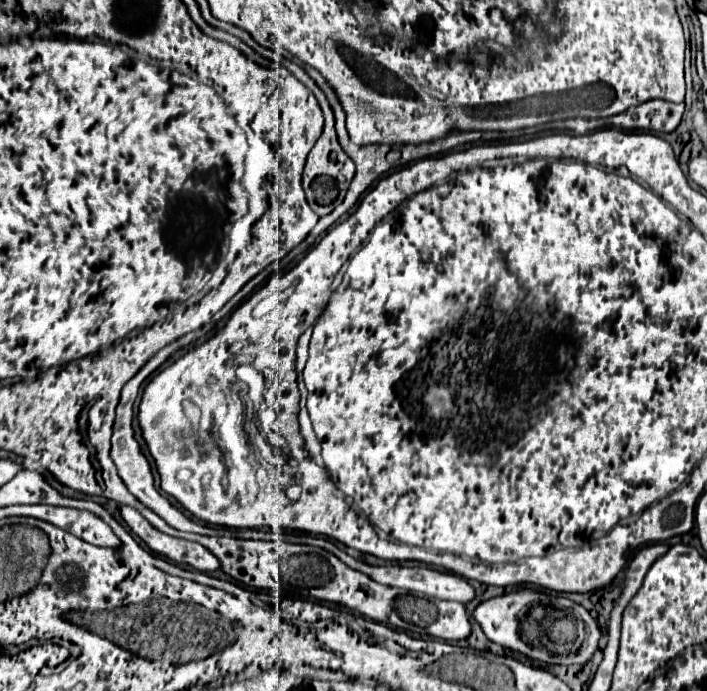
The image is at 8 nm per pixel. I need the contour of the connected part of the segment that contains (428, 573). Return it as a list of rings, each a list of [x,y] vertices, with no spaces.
[[[292,530],[292,542],[296,544],[312,544],[312,546],[320,546],[332,554],[336,554],[344,564],[348,564],[350,568],[358,570],[358,572],[364,572],[368,574],[372,580],[380,582],[380,584],[388,584],[388,586],[398,586],[398,588],[406,588],[406,590],[416,590],[416,592],[422,592],[422,594],[428,594],[432,598],[438,598],[438,600],[454,600],[454,602],[470,602],[474,598],[474,588],[468,584],[466,578],[458,576],[458,574],[452,574],[452,572],[442,572],[442,570],[434,570],[434,568],[426,568],[426,566],[398,566],[398,564],[392,564],[392,566],[368,566],[352,556],[348,556],[346,552],[342,552],[334,542],[322,538],[322,536],[308,536],[308,534],[302,534],[300,530]]]

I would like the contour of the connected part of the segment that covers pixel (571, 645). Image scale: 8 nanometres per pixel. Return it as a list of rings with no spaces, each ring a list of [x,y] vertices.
[[[528,586],[480,602],[474,608],[472,618],[492,642],[546,664],[586,664],[600,640],[600,628],[584,606],[560,594]]]

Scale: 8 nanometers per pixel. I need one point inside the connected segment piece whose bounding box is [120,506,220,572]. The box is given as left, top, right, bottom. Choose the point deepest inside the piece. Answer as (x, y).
(192, 554)

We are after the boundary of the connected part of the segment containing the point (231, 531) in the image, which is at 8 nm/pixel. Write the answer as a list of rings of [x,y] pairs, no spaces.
[[[202,328],[202,330],[196,330],[196,332],[190,332],[190,334],[186,334],[186,336],[182,336],[182,338],[178,338],[176,342],[172,342],[172,344],[168,344],[168,346],[164,346],[160,352],[156,352],[138,372],[136,372],[136,376],[132,378],[132,380],[128,380],[126,384],[124,384],[124,388],[122,388],[122,396],[120,396],[120,404],[118,404],[118,408],[116,408],[116,422],[114,422],[114,434],[112,434],[112,460],[114,460],[114,464],[116,464],[116,468],[118,468],[118,474],[120,474],[120,478],[124,480],[124,484],[128,486],[128,490],[144,504],[144,506],[148,506],[150,510],[154,510],[160,518],[164,518],[166,520],[166,524],[170,524],[172,528],[176,528],[176,530],[186,530],[186,532],[196,532],[196,534],[204,534],[204,536],[231,536],[234,538],[240,539],[254,539],[254,540],[267,540],[267,539],[259,539],[262,537],[262,534],[265,533],[268,535],[268,539],[270,539],[270,534],[274,534],[274,540],[276,539],[276,535],[278,536],[278,532],[272,532],[270,528],[228,528],[228,526],[216,526],[216,524],[206,524],[206,522],[196,522],[192,518],[188,518],[188,516],[184,516],[176,506],[172,506],[170,504],[170,500],[166,498],[166,496],[162,496],[158,490],[156,490],[156,486],[154,486],[154,474],[152,474],[152,466],[150,466],[150,462],[148,462],[148,458],[142,454],[142,448],[140,448],[140,444],[134,440],[134,430],[132,430],[132,406],[134,406],[134,400],[136,400],[136,396],[138,396],[138,388],[140,388],[140,384],[170,356],[170,354],[174,354],[178,348],[182,348],[182,346],[186,346],[186,344],[190,344],[190,342],[194,342],[196,338],[200,338],[202,334],[206,332],[206,328]]]

